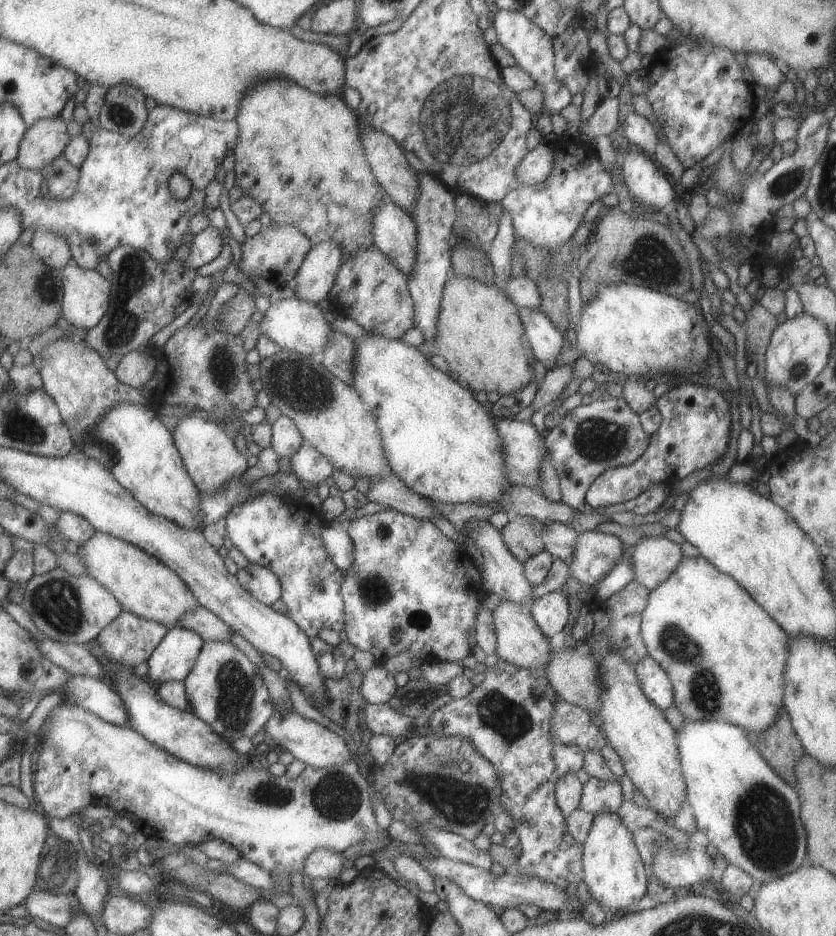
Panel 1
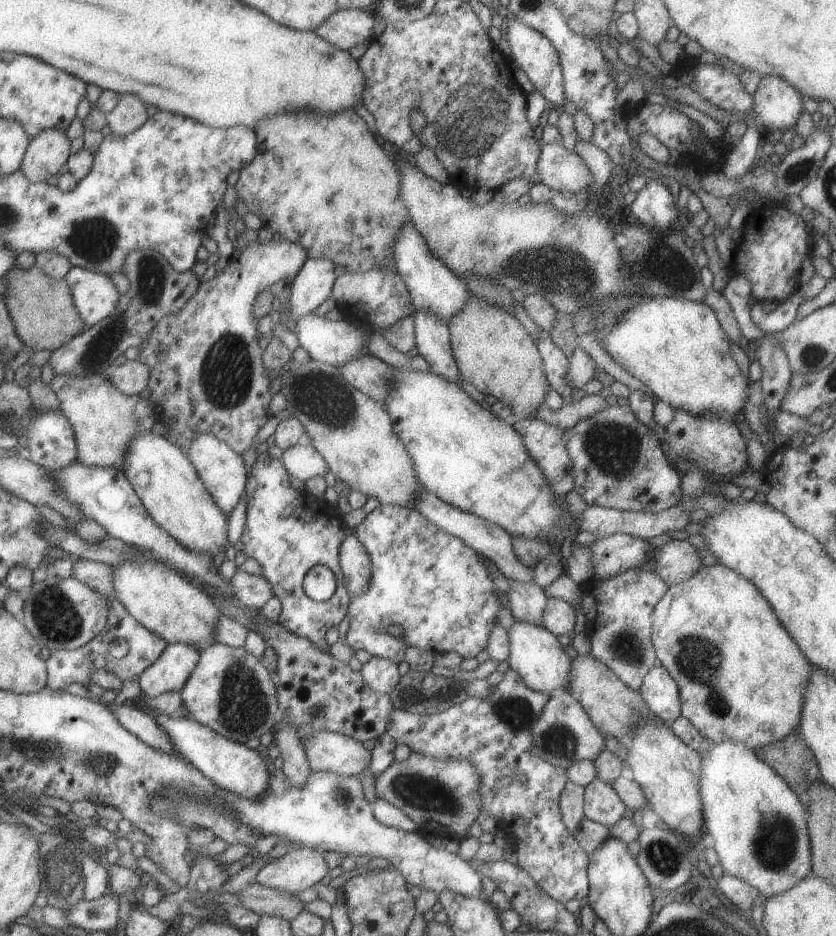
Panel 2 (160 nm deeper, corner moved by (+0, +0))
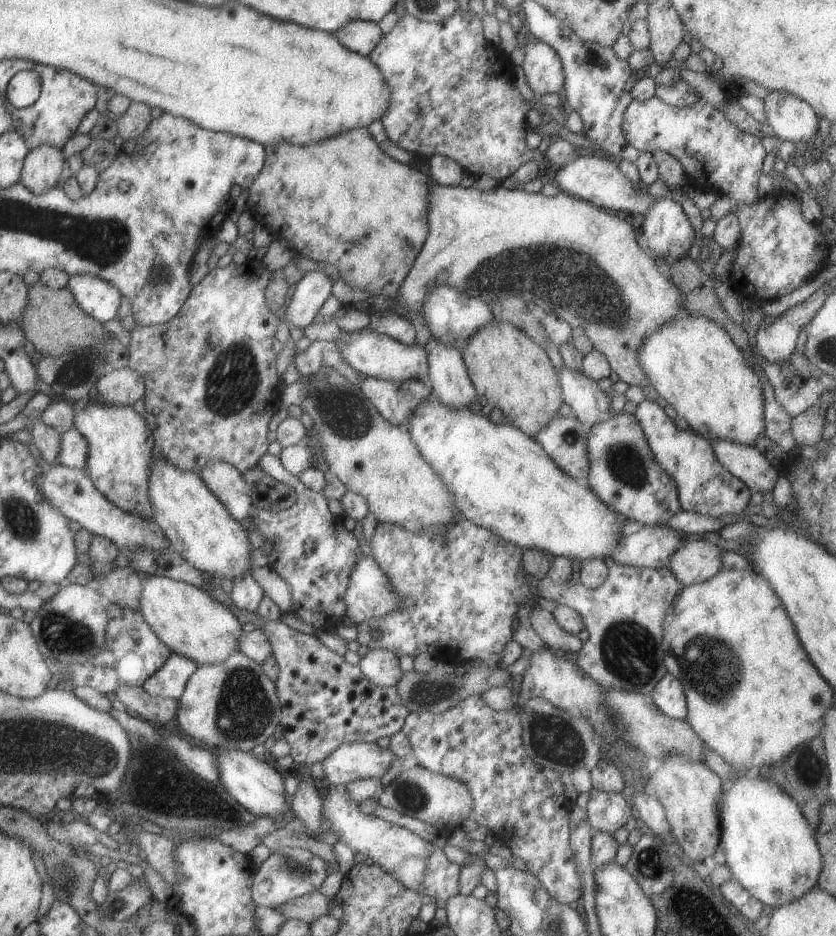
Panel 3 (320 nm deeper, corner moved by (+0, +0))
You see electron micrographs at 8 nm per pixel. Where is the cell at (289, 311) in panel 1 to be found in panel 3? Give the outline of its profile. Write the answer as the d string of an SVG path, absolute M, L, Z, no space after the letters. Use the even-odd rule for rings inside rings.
M363 328L350 333L342 331L342 337L335 344L338 346L344 362L365 377L375 377L389 382L403 382L423 380L428 376L427 351L423 345L418 345L417 343L404 345L394 338L378 333L377 331L372 331L369 328Z

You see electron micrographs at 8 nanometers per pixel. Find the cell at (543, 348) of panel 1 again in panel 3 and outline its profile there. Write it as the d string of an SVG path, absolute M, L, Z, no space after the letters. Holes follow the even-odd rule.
M567 367L557 369L556 373L563 400L579 422L591 428L607 417L615 416L609 410L611 396L600 390L596 381Z

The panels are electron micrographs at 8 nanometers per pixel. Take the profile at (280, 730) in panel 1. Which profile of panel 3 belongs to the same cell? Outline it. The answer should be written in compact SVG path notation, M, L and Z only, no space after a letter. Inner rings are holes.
M358 742L339 746L321 764L328 783L343 787L357 779L380 779L393 759L387 747Z

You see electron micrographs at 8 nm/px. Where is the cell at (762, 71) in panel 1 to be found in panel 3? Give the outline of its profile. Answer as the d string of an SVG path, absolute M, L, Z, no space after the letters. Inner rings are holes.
M769 91L764 102L766 124L783 142L805 142L808 147L817 130L818 116L800 98L783 91Z

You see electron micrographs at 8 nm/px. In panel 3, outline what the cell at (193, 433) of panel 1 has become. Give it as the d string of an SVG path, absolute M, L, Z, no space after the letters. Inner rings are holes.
M209 461L200 470L200 478L235 520L241 522L244 518L250 516L249 511L252 502L246 493L242 474L233 465L225 461Z

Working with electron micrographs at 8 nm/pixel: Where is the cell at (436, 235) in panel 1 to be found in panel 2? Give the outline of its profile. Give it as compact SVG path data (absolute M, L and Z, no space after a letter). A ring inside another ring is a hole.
M415 312L414 335L418 354L427 361L433 374L461 386L463 380L452 355L448 326L430 312Z

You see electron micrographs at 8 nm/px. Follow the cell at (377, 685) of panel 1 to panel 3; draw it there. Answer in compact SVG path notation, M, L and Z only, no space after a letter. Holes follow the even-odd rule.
M368 649L358 665L369 682L382 687L394 687L403 673L398 656L387 649Z

